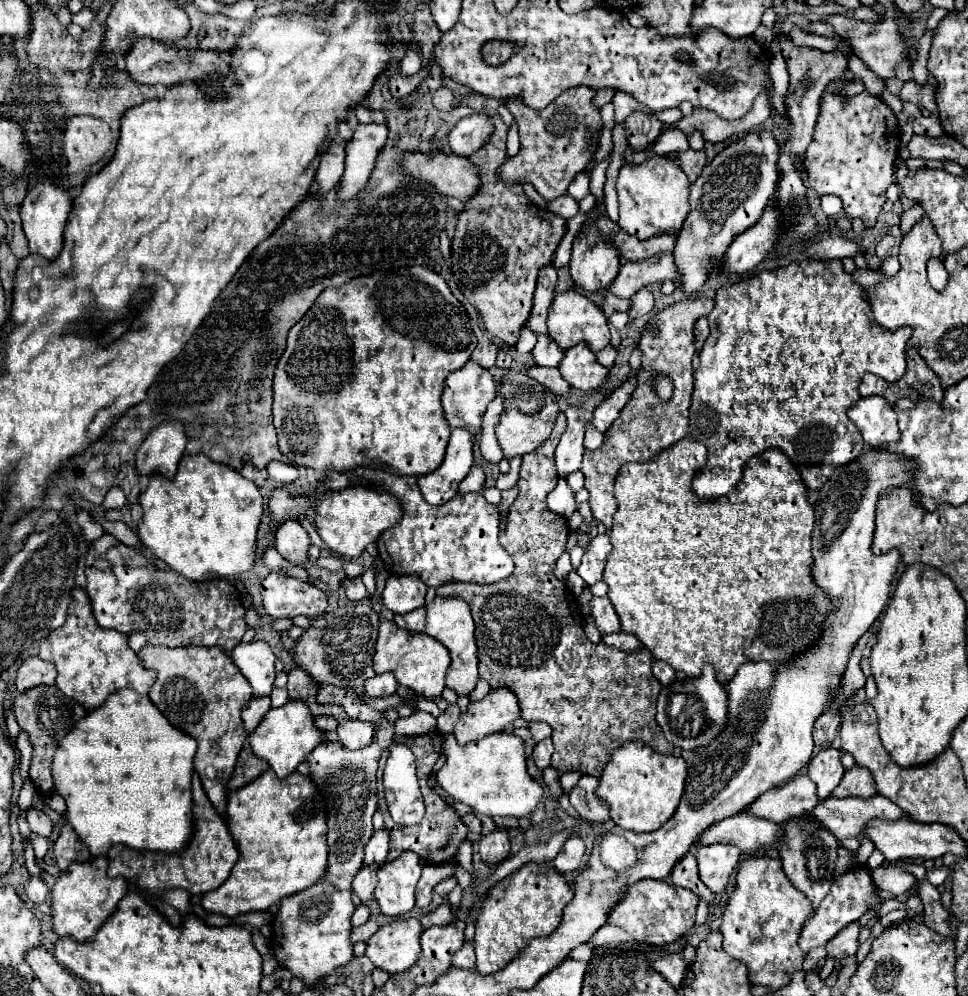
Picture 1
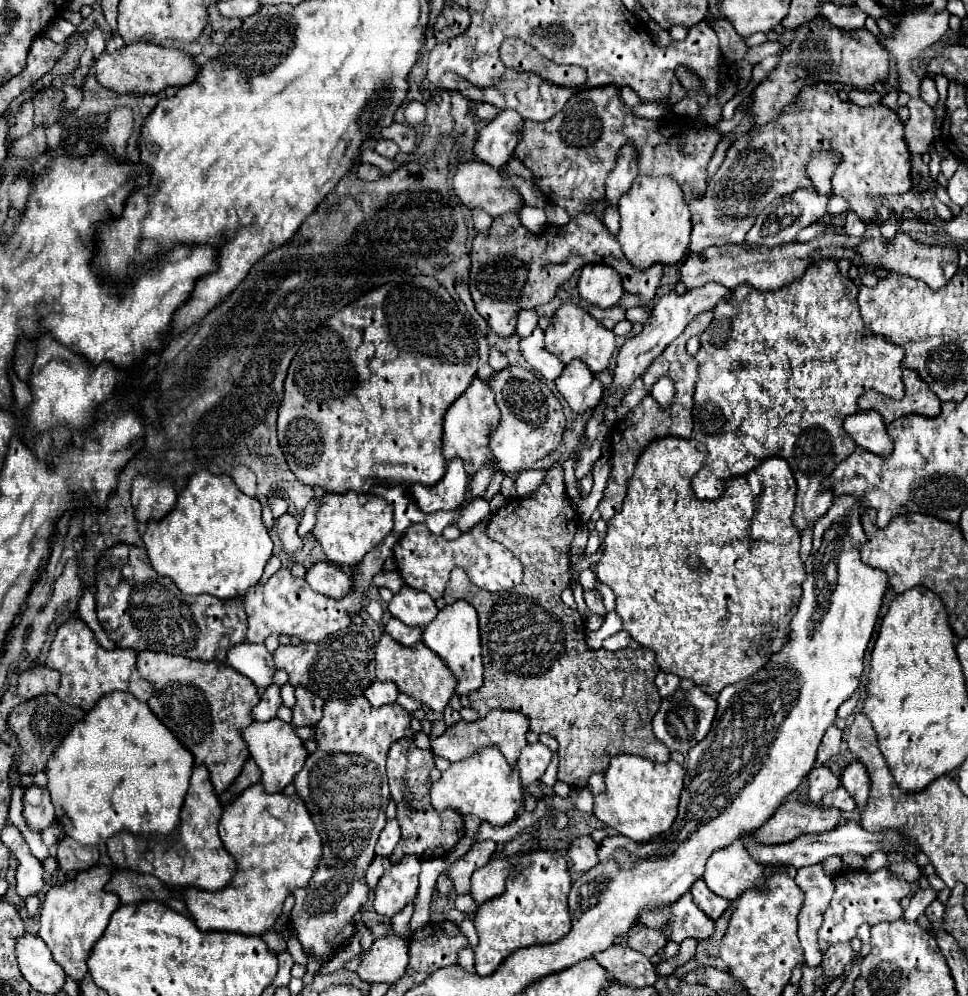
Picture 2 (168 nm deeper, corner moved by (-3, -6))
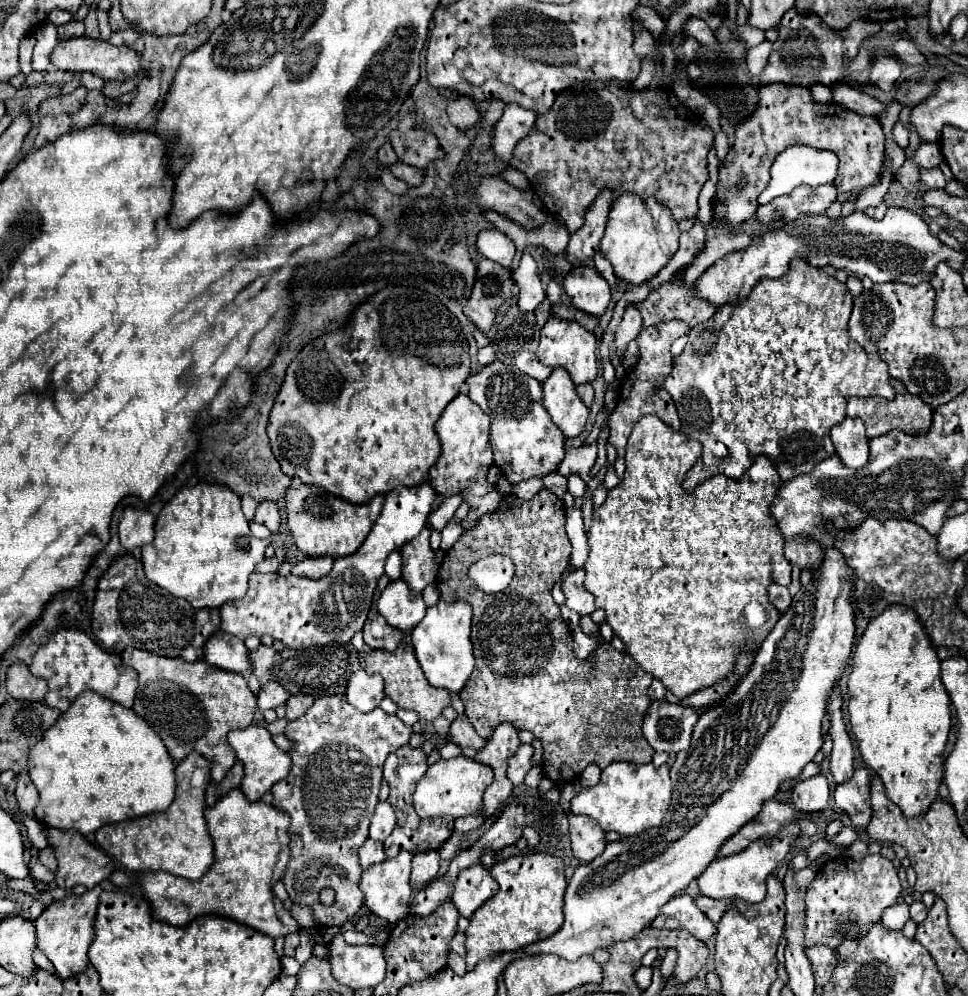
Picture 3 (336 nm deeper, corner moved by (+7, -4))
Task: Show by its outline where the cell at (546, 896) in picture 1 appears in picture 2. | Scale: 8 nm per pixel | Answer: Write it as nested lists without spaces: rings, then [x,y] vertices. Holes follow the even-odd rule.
[[[541,850],[541,852],[531,852],[525,858],[521,858],[517,866],[525,866],[525,868],[519,868],[517,872],[509,874],[507,890],[501,896],[481,904],[473,918],[477,934],[479,934],[479,944],[475,946],[475,972],[481,976],[495,972],[497,966],[515,950],[523,946],[533,946],[533,944],[557,942],[571,928],[571,918],[569,918],[569,908],[567,908],[567,894],[571,890],[571,872],[569,872],[571,864],[567,862],[567,856],[555,856],[551,852]],[[525,860],[531,860],[531,864],[525,866]]]

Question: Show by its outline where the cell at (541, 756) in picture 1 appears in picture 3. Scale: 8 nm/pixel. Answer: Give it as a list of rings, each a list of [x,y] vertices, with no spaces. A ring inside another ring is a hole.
[[[521,744],[515,756],[509,760],[507,768],[507,778],[513,782],[513,786],[521,786],[525,780],[525,774],[531,770],[531,758],[533,758],[533,746],[531,744]]]

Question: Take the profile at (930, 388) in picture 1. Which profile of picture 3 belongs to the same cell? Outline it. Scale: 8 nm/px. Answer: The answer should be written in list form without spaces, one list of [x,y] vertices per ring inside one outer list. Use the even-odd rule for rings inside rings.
[[[893,380],[893,388],[895,388],[895,398],[893,400],[883,400],[879,396],[871,396],[871,398],[849,398],[847,402],[847,416],[853,416],[853,418],[861,418],[867,426],[867,436],[873,438],[873,436],[881,436],[885,434],[889,428],[901,428],[905,432],[913,432],[913,434],[921,434],[921,432],[927,432],[929,430],[929,424],[931,424],[931,406],[925,404],[921,400],[921,396],[915,396],[915,394],[909,394],[905,384],[899,382],[899,380]]]

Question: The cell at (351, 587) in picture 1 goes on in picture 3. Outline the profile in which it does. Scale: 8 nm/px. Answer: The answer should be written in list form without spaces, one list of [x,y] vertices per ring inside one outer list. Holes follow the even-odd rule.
[[[307,558],[303,562],[297,562],[293,566],[291,574],[305,576],[311,580],[319,580],[331,572],[331,566],[333,566],[333,560],[329,560],[329,558]]]

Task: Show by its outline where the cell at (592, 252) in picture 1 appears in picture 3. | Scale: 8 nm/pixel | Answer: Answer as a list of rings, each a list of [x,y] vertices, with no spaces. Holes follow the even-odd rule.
[[[593,266],[571,268],[565,276],[563,288],[575,308],[593,316],[601,316],[611,302],[609,282]]]

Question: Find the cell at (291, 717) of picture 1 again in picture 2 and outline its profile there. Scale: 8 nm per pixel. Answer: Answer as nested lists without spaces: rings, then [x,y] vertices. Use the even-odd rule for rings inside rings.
[[[273,718],[269,722],[253,722],[243,730],[243,740],[247,742],[247,748],[251,752],[251,758],[257,762],[257,766],[263,772],[263,788],[267,794],[281,792],[287,784],[293,782],[295,774],[303,768],[305,758],[309,756],[307,748],[303,746],[303,740],[295,734],[293,724],[285,724],[279,718]]]

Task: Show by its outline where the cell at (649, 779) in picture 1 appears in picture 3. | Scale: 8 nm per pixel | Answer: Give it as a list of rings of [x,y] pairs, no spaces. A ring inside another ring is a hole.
[[[611,762],[601,772],[601,780],[595,788],[583,788],[571,800],[571,812],[593,818],[603,830],[615,830],[621,836],[635,836],[661,824],[671,804],[671,788],[673,784],[667,764],[655,768],[653,764]]]

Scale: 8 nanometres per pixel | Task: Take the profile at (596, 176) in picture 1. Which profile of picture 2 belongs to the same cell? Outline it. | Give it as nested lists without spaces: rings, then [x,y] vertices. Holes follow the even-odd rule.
[[[606,208],[603,214],[603,224],[607,226],[607,230],[615,236],[619,230],[619,211],[617,208]]]

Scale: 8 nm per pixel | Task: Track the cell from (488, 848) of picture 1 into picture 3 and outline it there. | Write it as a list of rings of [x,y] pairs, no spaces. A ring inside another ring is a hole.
[[[475,864],[459,874],[451,900],[459,914],[469,918],[485,900],[495,896],[497,890],[499,884],[491,878],[489,870],[485,870],[481,864]]]

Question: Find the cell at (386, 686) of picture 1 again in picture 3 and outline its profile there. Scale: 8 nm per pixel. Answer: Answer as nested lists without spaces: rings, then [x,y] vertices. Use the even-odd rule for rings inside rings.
[[[359,670],[349,678],[347,700],[357,710],[369,712],[369,710],[377,708],[383,698],[385,698],[385,692],[383,692],[381,676],[377,676],[377,674],[369,676],[365,670]]]

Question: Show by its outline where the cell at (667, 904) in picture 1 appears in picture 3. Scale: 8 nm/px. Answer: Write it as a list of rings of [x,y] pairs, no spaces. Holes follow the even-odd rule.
[[[681,894],[669,900],[669,904],[665,904],[659,916],[651,922],[651,926],[669,928],[669,930],[687,930],[697,940],[703,942],[715,932],[713,922],[701,910],[697,910],[689,894]]]

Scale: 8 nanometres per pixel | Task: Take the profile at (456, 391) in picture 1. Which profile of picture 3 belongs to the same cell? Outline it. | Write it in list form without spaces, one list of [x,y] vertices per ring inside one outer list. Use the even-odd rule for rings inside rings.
[[[457,394],[447,408],[443,410],[441,418],[435,424],[437,436],[441,440],[441,456],[437,464],[429,470],[429,482],[433,488],[443,494],[461,494],[465,502],[469,502],[469,514],[465,516],[463,528],[471,528],[479,516],[495,512],[497,504],[501,502],[501,492],[495,488],[495,484],[487,482],[487,470],[493,464],[493,454],[491,454],[491,444],[489,444],[489,426],[491,420],[489,416],[467,396],[467,394]]]

